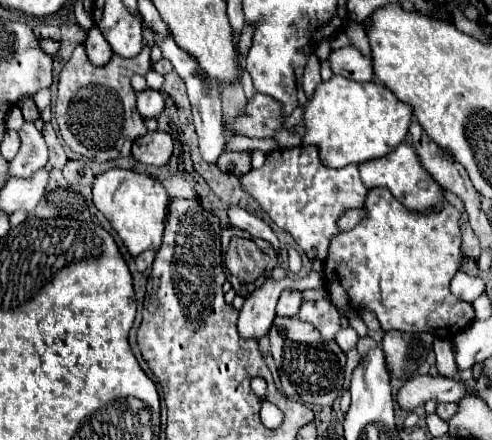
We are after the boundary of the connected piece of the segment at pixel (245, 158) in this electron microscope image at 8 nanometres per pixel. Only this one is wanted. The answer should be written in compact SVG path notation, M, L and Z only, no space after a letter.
M226 151L218 159L218 169L224 171L224 173L244 175L244 173L250 171L250 155L248 153L232 153L232 151Z

